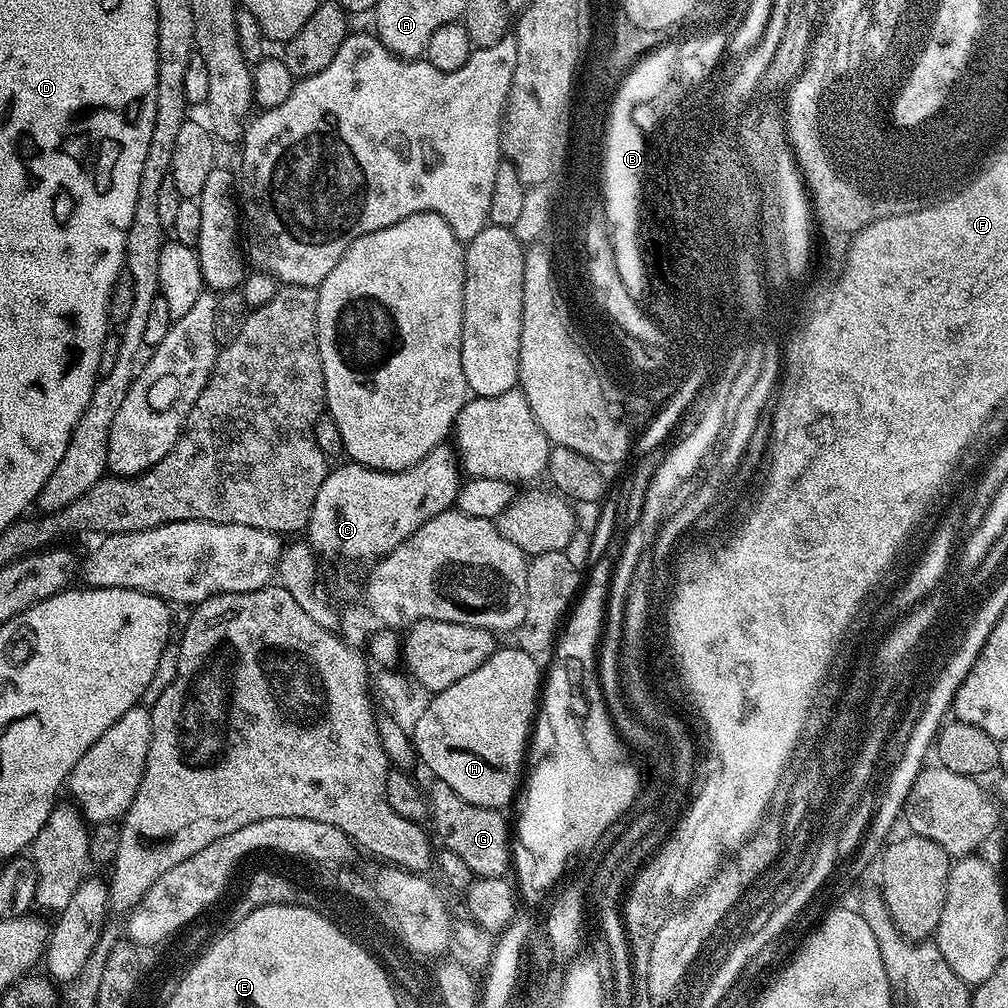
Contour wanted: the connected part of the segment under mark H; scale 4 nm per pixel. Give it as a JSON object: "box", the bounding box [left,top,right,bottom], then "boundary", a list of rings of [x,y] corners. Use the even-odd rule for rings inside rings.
{"box":[411,646,542,809],"boundary":[[[515,646],[497,647],[496,653],[478,670],[466,674],[466,678],[458,678],[454,686],[446,686],[446,690],[435,693],[424,709],[419,709],[416,725],[411,737],[415,755],[432,771],[435,779],[446,782],[458,798],[470,802],[474,806],[507,809],[507,804],[517,799],[522,777],[526,772],[524,751],[528,748],[528,735],[534,731],[537,716],[537,703],[541,699],[542,668],[520,648]]]}

